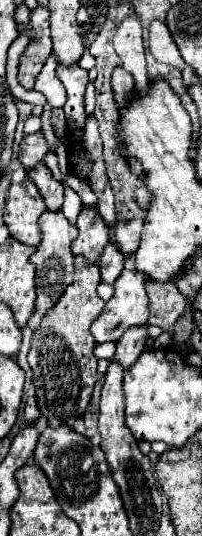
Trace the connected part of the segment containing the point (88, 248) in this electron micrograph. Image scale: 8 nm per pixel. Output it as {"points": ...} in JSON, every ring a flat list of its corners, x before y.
{"points":[[84,206,78,216,78,238,72,242,72,254,82,256,88,264,96,264,104,252,104,246,110,240,108,226,98,214,96,206]]}

